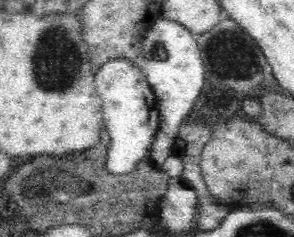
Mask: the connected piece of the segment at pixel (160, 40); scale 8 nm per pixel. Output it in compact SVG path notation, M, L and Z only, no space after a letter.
M167 18L157 19L144 34L142 40L144 54L144 73L153 89L159 111L159 130L152 142L149 159L155 168L160 168L165 159L172 154L175 137L179 127L193 116L193 105L205 84L205 69L201 53L197 48L194 34L179 22Z

